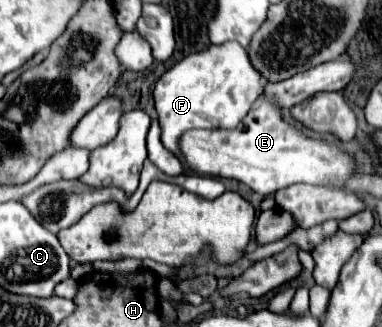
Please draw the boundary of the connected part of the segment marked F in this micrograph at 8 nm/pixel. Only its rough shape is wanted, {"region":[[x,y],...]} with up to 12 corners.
{"region":[[240,44],[210,46],[156,84],[162,144],[234,130],[268,82]]}

